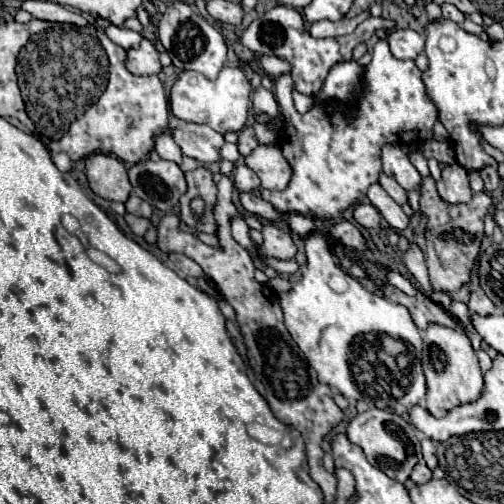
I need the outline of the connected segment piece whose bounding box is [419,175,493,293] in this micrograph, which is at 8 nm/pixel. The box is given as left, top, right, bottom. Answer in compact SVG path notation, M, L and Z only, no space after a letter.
M427 175L423 179L421 193L421 211L427 215L427 267L429 279L435 291L451 293L465 285L471 277L471 269L479 255L481 237L483 237L483 217L489 211L493 199L487 193L473 193L473 199L467 205L447 205L439 199L435 189L435 179Z

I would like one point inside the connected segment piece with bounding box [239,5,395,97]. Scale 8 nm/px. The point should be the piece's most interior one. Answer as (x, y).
(281, 31)

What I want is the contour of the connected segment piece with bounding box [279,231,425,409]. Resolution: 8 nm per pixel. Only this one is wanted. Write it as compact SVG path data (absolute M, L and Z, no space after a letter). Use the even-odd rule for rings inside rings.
M321 231L309 233L305 251L307 271L289 291L279 293L279 303L287 331L317 371L319 381L335 385L351 401L367 401L379 409L391 409L397 403L405 407L421 403L425 399L425 379L419 363L421 335L409 311L403 305L369 293L357 279L341 271ZM333 275L347 283L345 291L331 289L329 279Z

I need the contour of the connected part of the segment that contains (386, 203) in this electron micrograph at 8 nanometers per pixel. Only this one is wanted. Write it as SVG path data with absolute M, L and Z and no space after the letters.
M375 183L375 185L371 185L371 187L367 189L367 197L369 197L369 201L377 207L377 211L383 215L383 219L385 219L391 227L395 227L395 229L399 229L399 231L407 229L409 219L407 219L407 215L403 213L401 205L397 205L397 203L383 191L383 187L381 187L379 183Z

